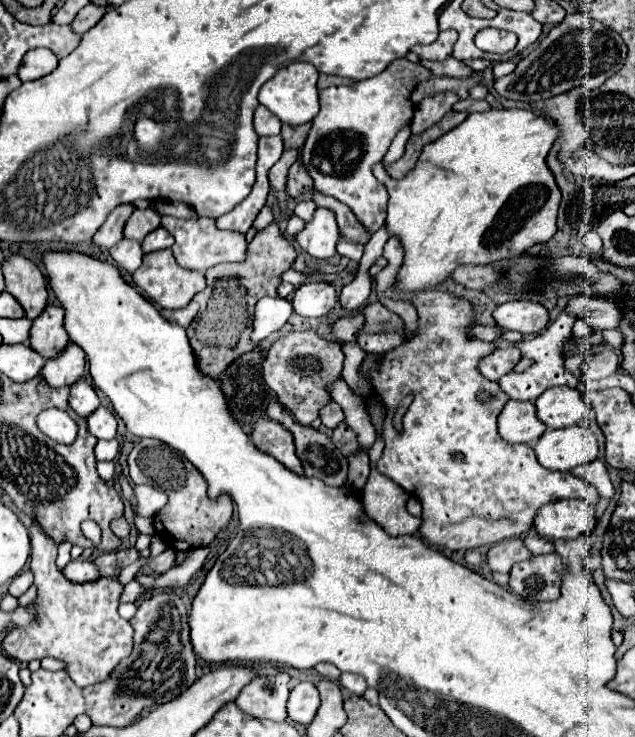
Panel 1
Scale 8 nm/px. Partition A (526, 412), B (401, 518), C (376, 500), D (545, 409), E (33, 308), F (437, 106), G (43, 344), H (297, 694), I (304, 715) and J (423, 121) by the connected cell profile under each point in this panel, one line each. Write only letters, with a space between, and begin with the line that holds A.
A
B C
D
E
F J
G
H I

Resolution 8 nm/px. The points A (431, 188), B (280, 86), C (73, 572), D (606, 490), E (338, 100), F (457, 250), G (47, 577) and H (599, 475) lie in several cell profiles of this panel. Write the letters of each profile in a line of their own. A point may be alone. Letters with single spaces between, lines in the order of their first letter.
A F
B
C
D H
E
G

